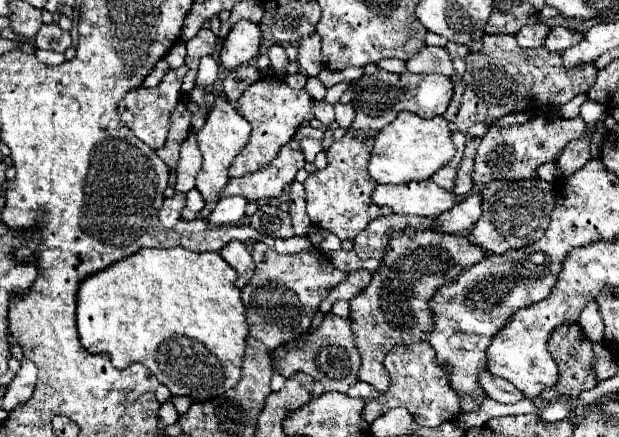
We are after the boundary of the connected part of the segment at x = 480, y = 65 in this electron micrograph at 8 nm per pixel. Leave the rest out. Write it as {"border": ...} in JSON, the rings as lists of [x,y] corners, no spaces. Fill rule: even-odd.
{"border":[[[484,35],[484,47],[480,51],[470,51],[466,55],[466,71],[464,71],[464,95],[460,103],[460,111],[456,115],[456,129],[466,131],[468,127],[480,123],[480,121],[494,121],[508,113],[534,113],[544,107],[560,107],[574,99],[580,93],[588,93],[596,79],[596,67],[594,65],[578,65],[570,71],[562,67],[562,55],[550,53],[546,47],[538,49],[522,49],[518,47],[514,35]]]}

